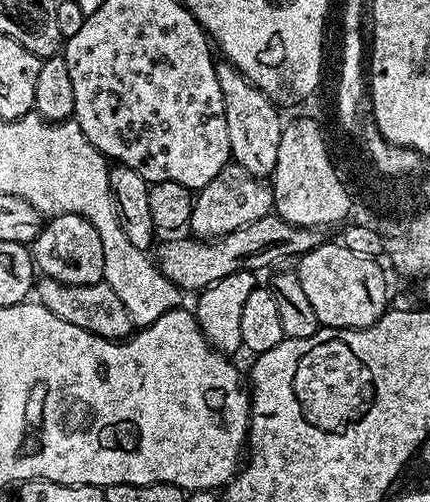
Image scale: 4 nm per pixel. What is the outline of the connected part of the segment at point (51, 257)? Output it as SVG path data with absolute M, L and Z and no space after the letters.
M81 215L52 216L29 245L35 268L49 279L69 285L98 285L103 280L104 248L97 228Z

